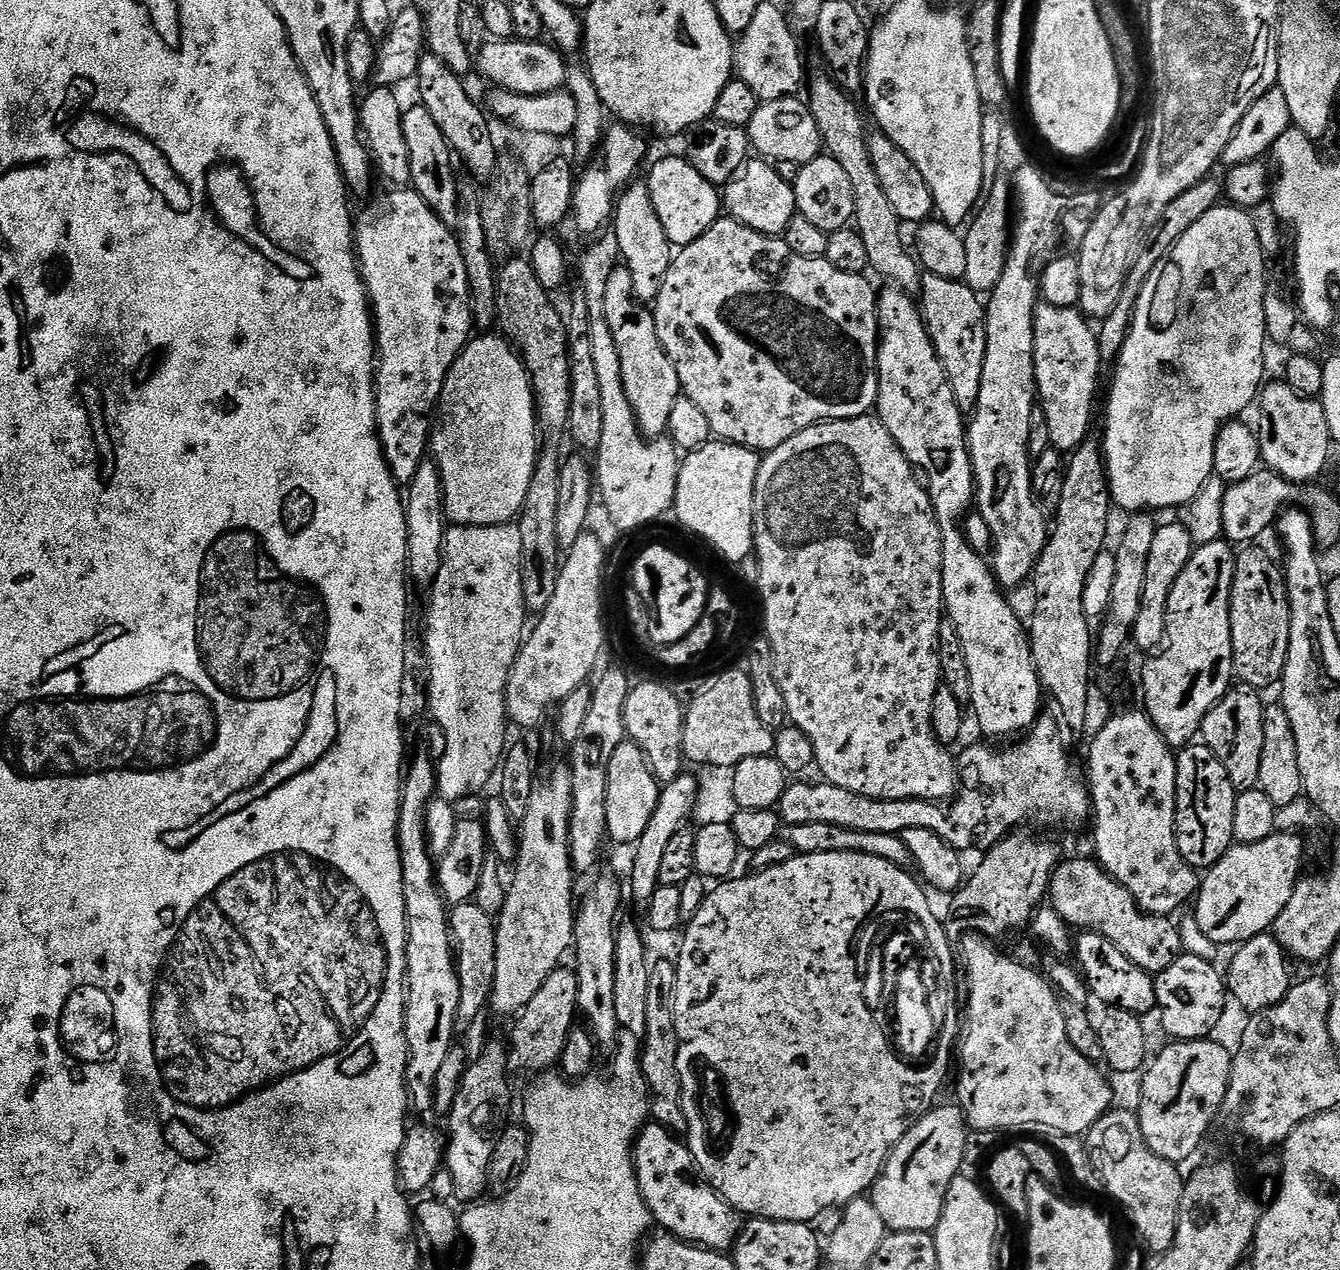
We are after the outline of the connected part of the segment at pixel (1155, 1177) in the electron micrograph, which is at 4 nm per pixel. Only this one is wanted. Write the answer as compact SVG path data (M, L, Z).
M1109 1110L1097 1124L1086 1133L1088 1150L1092 1154L1092 1164L1100 1174L1103 1191L1108 1191L1122 1207L1128 1211L1132 1224L1138 1235L1144 1239L1144 1244L1155 1254L1163 1254L1170 1250L1178 1230L1178 1214L1184 1193L1185 1177L1180 1177L1181 1169L1170 1163L1166 1158L1158 1158L1154 1150L1146 1142L1142 1134L1139 1115L1135 1112L1120 1112Z

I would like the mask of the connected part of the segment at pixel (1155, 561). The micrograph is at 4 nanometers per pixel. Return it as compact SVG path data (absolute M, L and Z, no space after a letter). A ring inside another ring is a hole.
M1181 522L1159 525L1156 530L1156 540L1151 548L1147 566L1147 580L1142 590L1142 603L1138 608L1138 618L1133 628L1133 643L1144 650L1146 654L1159 649L1165 641L1165 610L1169 602L1170 590L1182 574L1182 567L1192 556L1194 543L1190 532Z

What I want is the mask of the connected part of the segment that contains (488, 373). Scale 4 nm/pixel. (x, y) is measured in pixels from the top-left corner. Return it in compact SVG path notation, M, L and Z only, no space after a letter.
M480 335L469 340L449 370L438 401L438 419L430 432L430 456L442 478L444 515L453 525L469 528L507 524L519 517L542 447L536 422L536 395L532 393L532 380L524 361L503 335Z

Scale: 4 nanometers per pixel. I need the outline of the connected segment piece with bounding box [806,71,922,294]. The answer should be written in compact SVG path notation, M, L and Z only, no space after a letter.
M827 71L824 72L807 81L806 92L808 88L809 97L807 96L806 103L812 112L816 128L820 131L820 139L827 155L833 156L838 166L846 170L846 178L850 178L850 186L854 186L854 227L866 245L866 254L870 254L869 269L885 276L889 285L902 288L909 294L919 293L922 268L917 257L909 249L909 253L904 249L905 229L898 214L894 214L894 206L890 206L882 191L878 174L874 174L874 162L868 153L870 132L869 129L864 129L864 116L860 113L859 106L852 101L855 99Z

